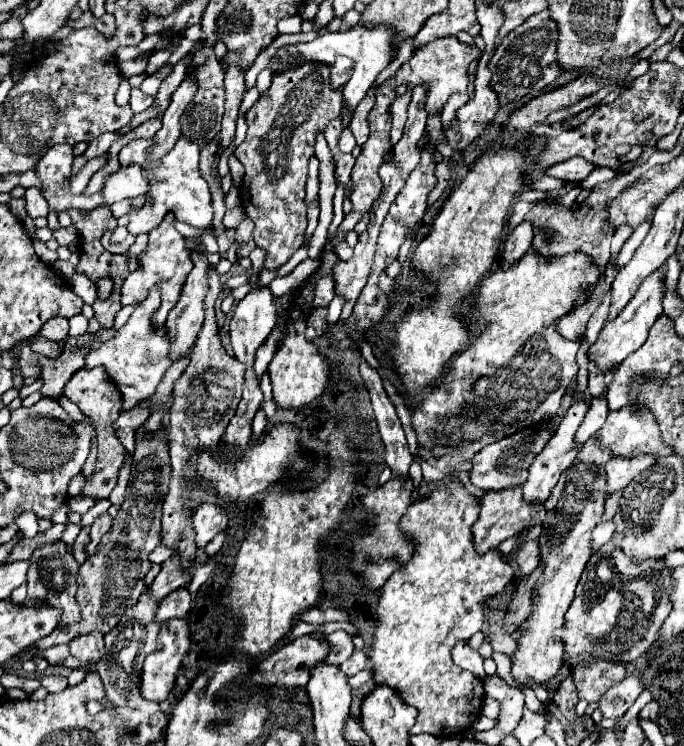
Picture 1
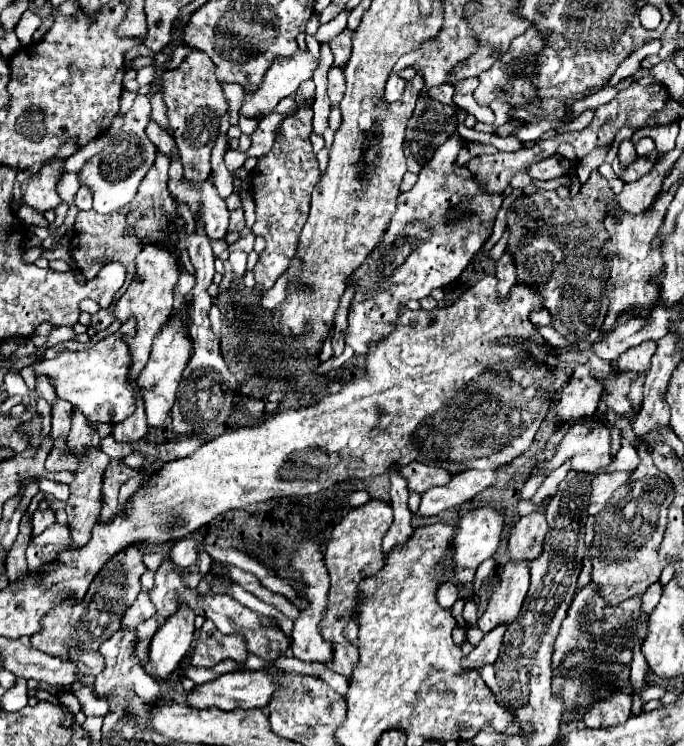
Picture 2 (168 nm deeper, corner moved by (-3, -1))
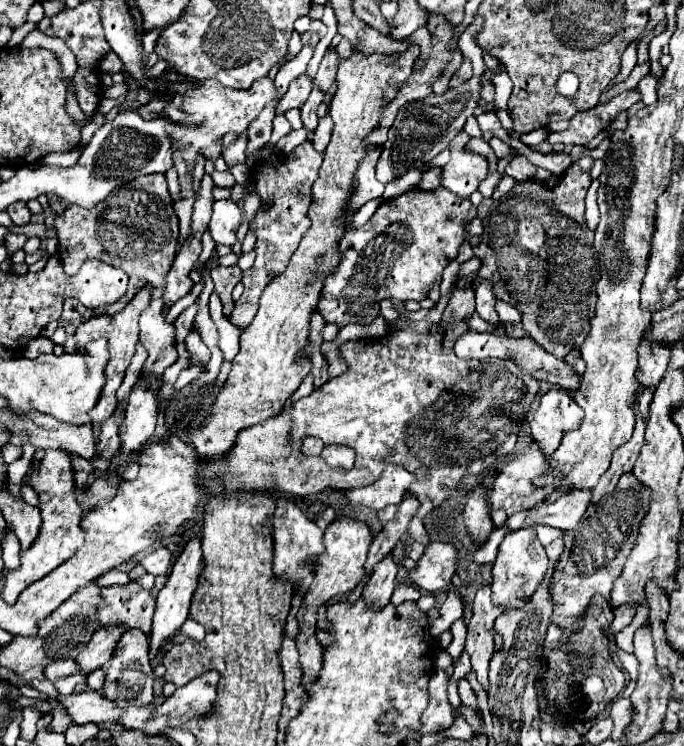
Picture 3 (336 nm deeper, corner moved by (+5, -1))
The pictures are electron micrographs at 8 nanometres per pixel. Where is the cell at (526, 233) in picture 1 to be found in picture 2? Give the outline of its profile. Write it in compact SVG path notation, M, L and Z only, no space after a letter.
M506 251L496 263L496 277L498 277L498 297L506 297L510 287L516 283L516 265L514 255L510 251Z

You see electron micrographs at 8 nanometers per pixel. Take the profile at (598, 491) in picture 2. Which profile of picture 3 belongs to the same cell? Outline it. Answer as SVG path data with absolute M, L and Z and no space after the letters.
M574 489L556 499L554 503L542 503L530 509L522 527L546 525L560 531L572 531L582 519L584 511L588 509L588 503L590 503L590 491Z

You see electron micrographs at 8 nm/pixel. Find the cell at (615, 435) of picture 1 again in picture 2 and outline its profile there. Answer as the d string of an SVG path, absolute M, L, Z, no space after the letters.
M598 417L576 421L564 435L554 457L540 467L544 467L548 475L566 459L572 459L572 469L576 471L592 473L606 469L614 461L614 457L610 457L610 429L606 429Z

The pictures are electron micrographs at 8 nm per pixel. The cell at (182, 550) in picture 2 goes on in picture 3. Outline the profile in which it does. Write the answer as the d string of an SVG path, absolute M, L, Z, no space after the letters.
M156 549L140 561L140 567L144 567L144 571L150 575L168 575L172 561L174 557L168 549Z

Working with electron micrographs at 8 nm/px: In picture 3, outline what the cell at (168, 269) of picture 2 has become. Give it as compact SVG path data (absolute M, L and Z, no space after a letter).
M144 287L140 293L134 295L134 299L114 317L92 317L88 321L84 321L78 329L76 329L76 353L86 353L86 343L106 337L108 339L108 353L110 353L110 361L106 363L106 385L102 387L102 397L98 397L98 405L94 405L94 409L90 409L90 419L92 419L92 429L94 429L94 437L98 437L100 433L100 425L102 421L106 421L114 409L116 409L116 391L122 385L124 379L124 371L130 365L132 357L134 357L134 347L138 343L138 317L140 313L146 309L146 305L150 305L150 287Z

